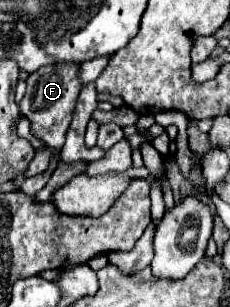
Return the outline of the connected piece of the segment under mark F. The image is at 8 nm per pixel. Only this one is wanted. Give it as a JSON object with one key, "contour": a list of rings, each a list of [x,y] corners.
{"contour":[[[59,62],[59,64],[49,64],[49,66],[43,66],[39,70],[35,70],[29,78],[27,78],[27,92],[23,96],[23,100],[19,102],[19,108],[21,108],[21,114],[31,122],[31,134],[39,140],[43,140],[51,152],[53,152],[53,158],[50,166],[39,176],[33,176],[33,178],[27,178],[17,190],[27,194],[27,196],[35,196],[51,178],[51,174],[55,172],[58,166],[58,156],[63,144],[65,144],[65,134],[67,134],[67,128],[71,124],[71,116],[73,116],[73,110],[75,110],[75,102],[77,102],[77,96],[83,88],[81,80],[79,80],[79,68],[81,64],[79,62]]]}

